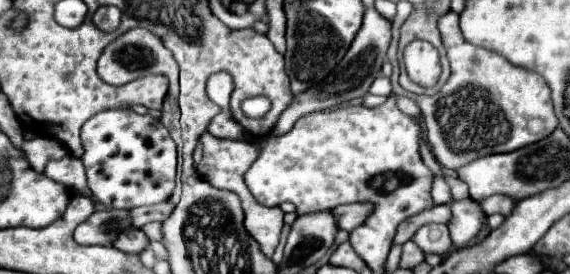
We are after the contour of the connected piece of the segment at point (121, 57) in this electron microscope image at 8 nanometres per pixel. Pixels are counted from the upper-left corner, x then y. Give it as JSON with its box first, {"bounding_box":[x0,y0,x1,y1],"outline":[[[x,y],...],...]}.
{"bounding_box":[97,28,179,128],"outline":[[[133,28],[129,32],[125,32],[123,36],[119,36],[115,42],[111,42],[99,62],[97,62],[97,74],[101,70],[101,80],[105,80],[107,84],[127,84],[131,80],[137,80],[141,76],[147,76],[147,74],[153,74],[153,72],[159,72],[159,74],[165,74],[169,78],[169,92],[167,92],[167,98],[165,98],[165,104],[163,104],[163,124],[167,128],[177,128],[179,122],[179,104],[177,104],[177,94],[179,94],[179,66],[173,58],[173,54],[163,46],[163,42],[151,34],[149,30],[145,28]]]}

